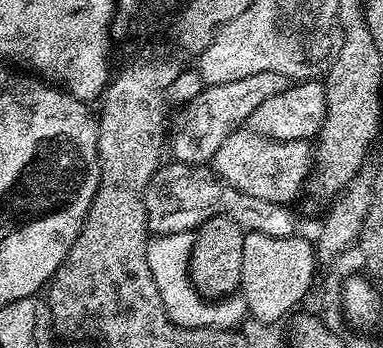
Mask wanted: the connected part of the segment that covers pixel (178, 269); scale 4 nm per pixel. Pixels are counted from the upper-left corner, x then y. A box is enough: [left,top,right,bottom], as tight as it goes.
[147,232,249,329]

